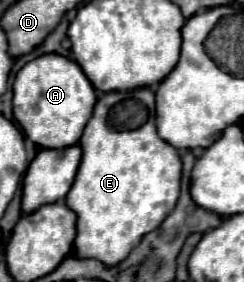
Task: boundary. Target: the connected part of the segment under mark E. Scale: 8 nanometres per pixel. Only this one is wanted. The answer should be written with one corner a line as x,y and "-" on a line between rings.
136,88
128,92
106,92
104,96
98,98
94,114
80,138
82,162
76,180
66,196
66,204
78,216
78,234
74,240
76,256
96,256
96,260
104,260
104,264
116,266
130,254
132,248
138,246
144,234
158,228
162,220
174,210
180,194
182,160
178,156
178,150
158,136
154,120
150,118
146,122
148,109
152,111
154,108
155,93
150,88

